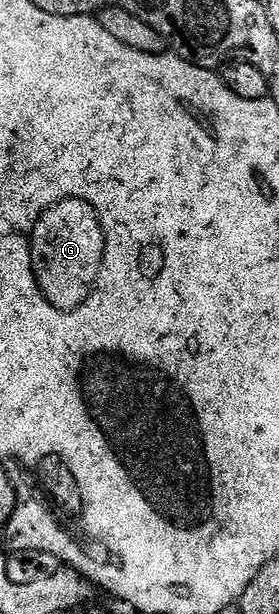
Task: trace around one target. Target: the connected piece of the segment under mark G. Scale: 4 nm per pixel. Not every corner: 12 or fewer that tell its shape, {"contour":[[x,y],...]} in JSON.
{"contour":[[81,199],[32,226],[32,271],[59,311],[78,309],[104,266],[100,218]]}

